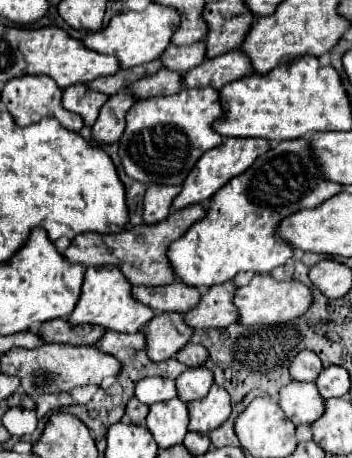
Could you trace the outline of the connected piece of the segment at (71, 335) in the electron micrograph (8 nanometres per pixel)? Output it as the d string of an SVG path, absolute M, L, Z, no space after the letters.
M53 319L39 325L39 337L43 343L63 343L63 345L93 345L101 339L105 329L101 327L73 327L65 319Z

